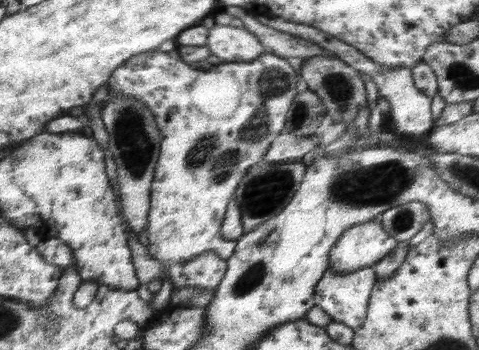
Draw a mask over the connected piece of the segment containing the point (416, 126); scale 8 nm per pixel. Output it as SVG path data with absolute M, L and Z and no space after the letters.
M260 16L260 22L268 24L268 26L276 26L276 30L284 30L285 33L292 34L293 36L298 36L299 38L304 38L311 40L316 44L319 44L321 48L325 48L333 54L334 57L340 59L342 62L347 63L348 66L355 67L359 70L365 77L370 77L377 86L377 92L380 96L383 96L390 103L391 110L390 115L394 121L394 128L396 133L404 135L406 138L420 138L422 134L428 134L435 127L435 119L432 117L431 112L431 95L421 91L419 87L415 86L414 74L410 67L400 66L400 67L384 67L380 63L376 63L364 56L362 52L358 52L352 46L344 44L342 40L334 38L334 36L328 36L312 26L302 26L302 24L294 24L294 22L284 22L280 18L264 18Z

